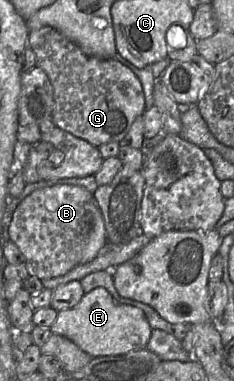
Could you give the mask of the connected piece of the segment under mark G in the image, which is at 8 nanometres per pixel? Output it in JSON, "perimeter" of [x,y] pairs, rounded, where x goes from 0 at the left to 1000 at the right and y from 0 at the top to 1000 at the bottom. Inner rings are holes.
{"perimeter":[[[218,68],[124,81],[115,113],[150,142],[154,173],[201,194],[222,220],[222,318],[239,333],[423,386],[462,373],[513,373],[577,312],[615,299],[620,247],[603,213],[491,152],[372,144]]]}

